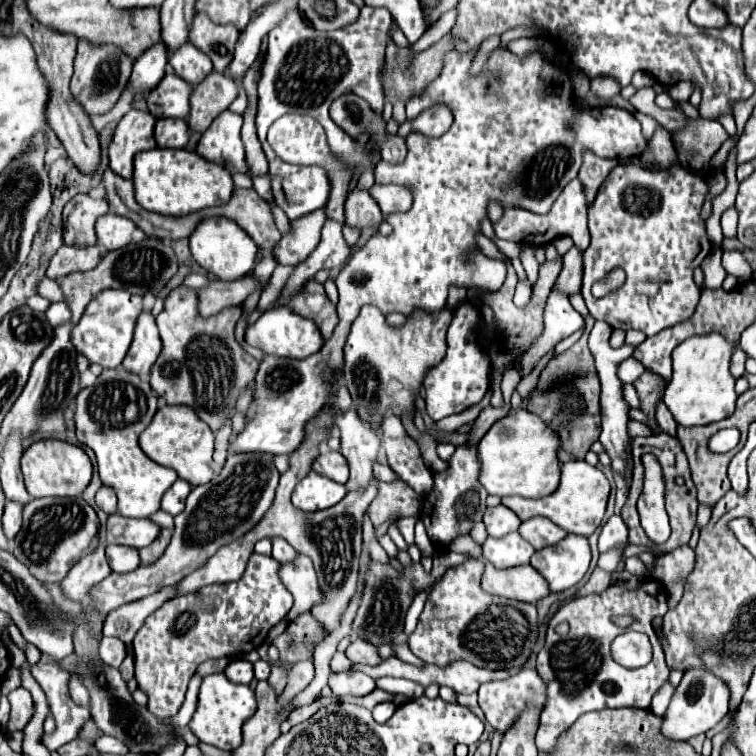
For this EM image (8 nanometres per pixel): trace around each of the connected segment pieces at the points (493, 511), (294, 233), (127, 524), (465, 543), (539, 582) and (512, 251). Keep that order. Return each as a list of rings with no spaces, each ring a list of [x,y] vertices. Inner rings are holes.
[[[499,504],[495,508],[487,508],[485,516],[483,516],[483,522],[487,526],[489,536],[493,536],[493,538],[501,538],[509,532],[515,532],[521,524],[517,514],[513,510],[509,510],[507,506],[503,506],[503,504]]]
[[[319,208],[311,212],[309,216],[303,216],[301,220],[291,222],[291,232],[283,236],[281,242],[273,248],[273,256],[277,264],[297,266],[305,262],[307,256],[319,244],[319,234],[325,220],[327,220],[325,208]]]
[[[111,514],[107,518],[107,528],[105,528],[105,536],[107,536],[107,544],[123,544],[123,546],[131,546],[131,548],[145,548],[149,546],[155,536],[159,534],[159,526],[153,524],[151,520],[129,520],[121,514]]]
[[[463,534],[461,538],[457,536],[455,542],[451,542],[451,544],[447,546],[447,550],[451,550],[451,552],[471,552],[471,556],[481,558],[481,546],[477,546],[477,544],[471,540],[469,534]]]
[[[485,560],[481,588],[487,594],[505,596],[511,600],[521,600],[521,602],[531,602],[531,604],[535,604],[537,600],[549,594],[545,578],[533,566],[527,564],[527,566],[497,570],[489,560]]]
[[[497,236],[493,238],[493,244],[507,256],[507,258],[517,258],[519,256],[519,244],[515,244],[515,242],[505,242],[505,240],[499,240]]]

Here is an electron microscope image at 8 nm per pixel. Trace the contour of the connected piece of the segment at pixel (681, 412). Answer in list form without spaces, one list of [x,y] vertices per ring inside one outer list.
[[[719,332],[699,334],[683,340],[673,350],[673,378],[665,388],[663,402],[671,410],[677,424],[703,426],[723,420],[735,412],[735,378],[729,372],[731,354],[737,342],[729,342]]]

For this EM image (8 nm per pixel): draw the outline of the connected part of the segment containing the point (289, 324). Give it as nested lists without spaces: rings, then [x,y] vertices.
[[[273,306],[267,312],[263,312],[261,318],[247,328],[245,342],[253,348],[263,350],[265,354],[273,354],[273,356],[281,356],[281,358],[297,358],[297,360],[303,360],[303,358],[319,352],[323,346],[323,338],[319,334],[315,322],[309,318],[303,318],[299,314],[293,314],[287,306]]]

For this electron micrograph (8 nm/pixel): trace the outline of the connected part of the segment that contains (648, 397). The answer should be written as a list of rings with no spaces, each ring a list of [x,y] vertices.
[[[645,372],[633,386],[635,386],[635,390],[637,390],[639,398],[641,398],[641,410],[645,414],[649,414],[649,418],[653,420],[651,428],[655,428],[655,418],[653,418],[655,416],[655,406],[657,406],[659,398],[661,398],[661,390],[665,388],[665,380],[661,376]]]

